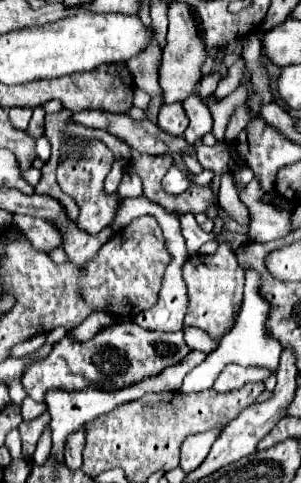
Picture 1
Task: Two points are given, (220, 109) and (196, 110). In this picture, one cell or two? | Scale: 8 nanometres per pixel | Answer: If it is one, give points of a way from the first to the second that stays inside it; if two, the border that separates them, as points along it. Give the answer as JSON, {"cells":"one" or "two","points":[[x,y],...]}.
{"cells":"two","points":[[203,100],[208,109],[210,110],[210,113],[213,118],[214,124],[211,132]]}

